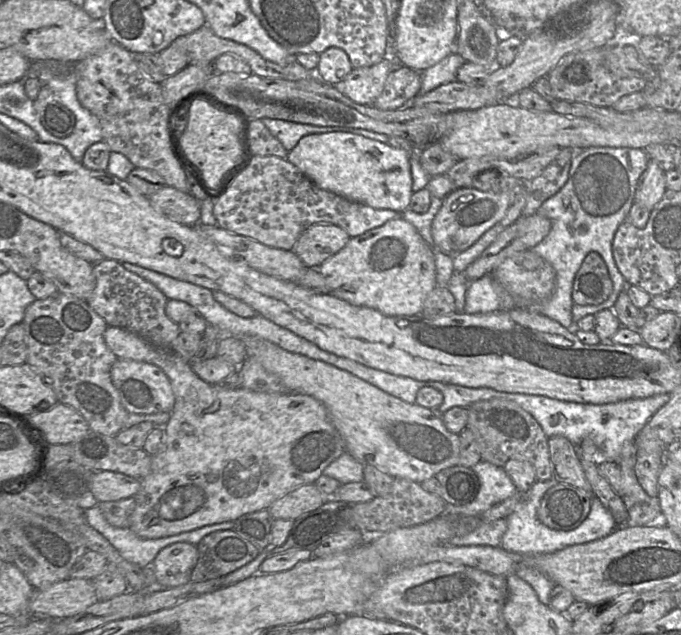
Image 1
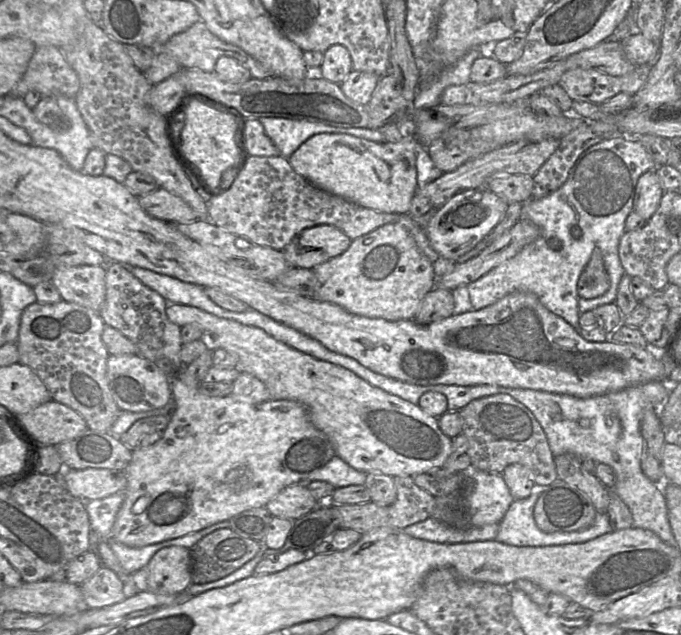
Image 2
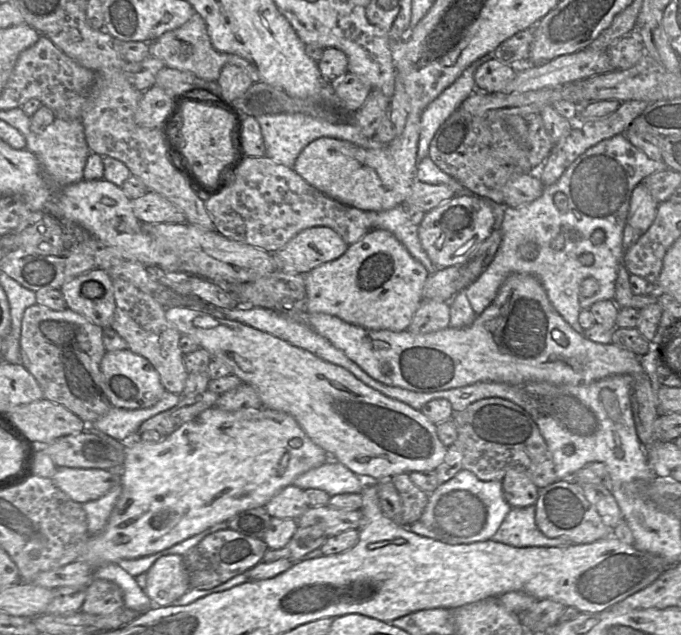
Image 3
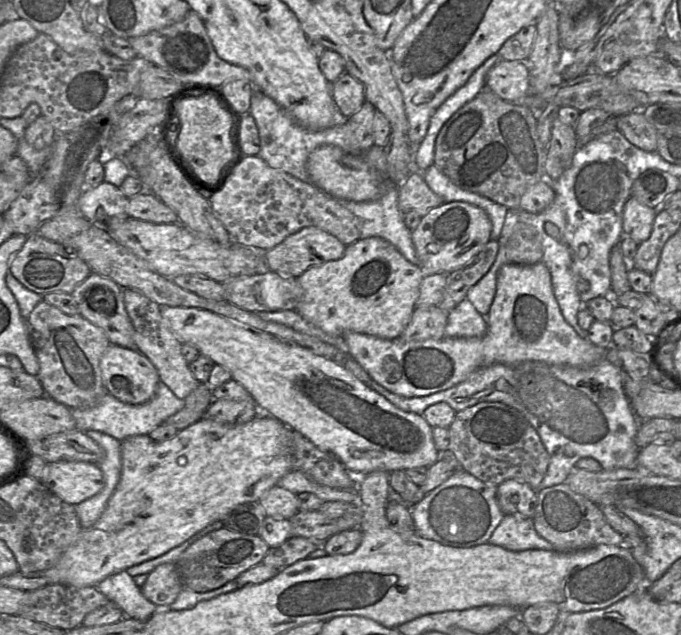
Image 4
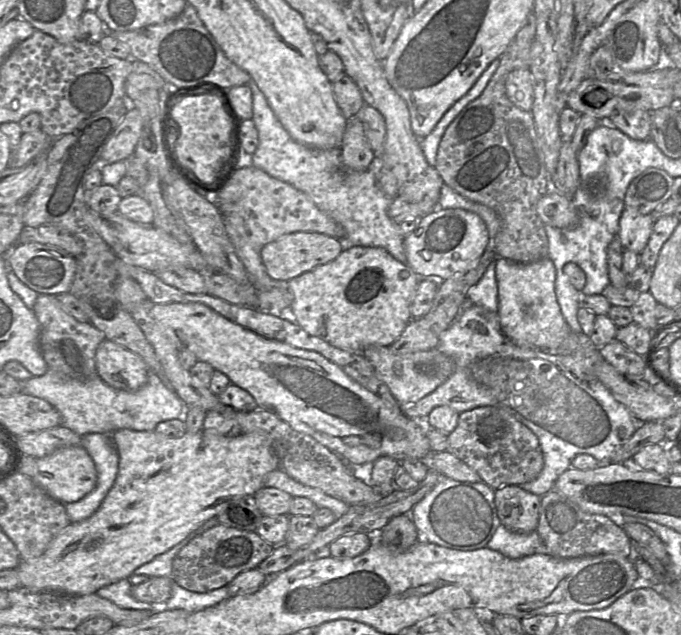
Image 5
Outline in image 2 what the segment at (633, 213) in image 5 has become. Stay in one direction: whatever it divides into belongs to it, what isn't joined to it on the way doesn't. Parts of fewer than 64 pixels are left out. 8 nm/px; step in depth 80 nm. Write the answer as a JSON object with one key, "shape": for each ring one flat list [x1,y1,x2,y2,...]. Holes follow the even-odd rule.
{"shape":[[649,170,640,176,634,195,633,211,647,221,658,209,664,194,656,170]]}

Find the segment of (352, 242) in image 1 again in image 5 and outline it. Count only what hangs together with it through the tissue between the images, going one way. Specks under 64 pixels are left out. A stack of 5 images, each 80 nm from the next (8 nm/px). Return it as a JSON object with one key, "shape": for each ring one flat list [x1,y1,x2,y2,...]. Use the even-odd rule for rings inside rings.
{"shape":[[345,247,333,261,318,266,286,286,293,294,289,317,308,334,343,351,362,353,368,347,389,347,411,320,411,303,420,277,379,247]]}

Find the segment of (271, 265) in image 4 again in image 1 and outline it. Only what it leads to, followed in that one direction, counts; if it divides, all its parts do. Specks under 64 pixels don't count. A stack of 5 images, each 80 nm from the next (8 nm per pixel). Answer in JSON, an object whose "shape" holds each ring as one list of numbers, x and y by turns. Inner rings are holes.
{"shape":[[315,224,297,239,292,251,307,268,318,268,349,242,348,233,333,224]]}

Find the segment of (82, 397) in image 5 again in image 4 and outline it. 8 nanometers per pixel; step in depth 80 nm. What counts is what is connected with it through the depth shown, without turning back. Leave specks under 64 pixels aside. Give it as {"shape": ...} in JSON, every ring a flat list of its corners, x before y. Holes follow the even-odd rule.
{"shape":[[159,382,156,393,151,400,141,405,130,405,105,393,96,404,87,408,69,408,76,423,76,430,85,432,94,430,102,432,118,441,132,436,148,435,156,427,163,424,170,416,185,407,185,401,176,397,163,383]]}

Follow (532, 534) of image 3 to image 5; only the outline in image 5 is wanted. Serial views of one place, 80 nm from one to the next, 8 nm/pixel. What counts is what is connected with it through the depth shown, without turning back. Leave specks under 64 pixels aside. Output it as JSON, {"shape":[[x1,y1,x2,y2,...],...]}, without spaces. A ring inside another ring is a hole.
{"shape":[[502,524,498,526,486,547,511,559,533,554,549,554,546,545,536,531,529,533,512,532]]}

